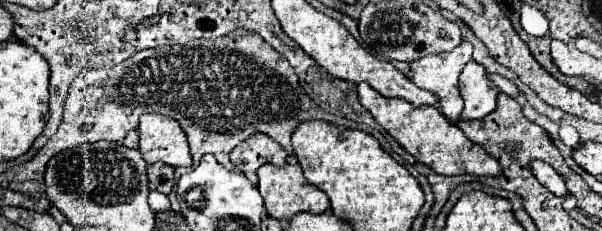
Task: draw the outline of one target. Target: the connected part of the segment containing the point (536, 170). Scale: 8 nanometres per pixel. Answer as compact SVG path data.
M532 160L532 162L530 162L530 170L532 170L532 174L536 176L536 180L538 180L544 188L548 188L552 194L556 194L556 196L566 196L566 194L568 194L562 176L560 176L550 164L546 164L546 162L542 162L542 160Z

